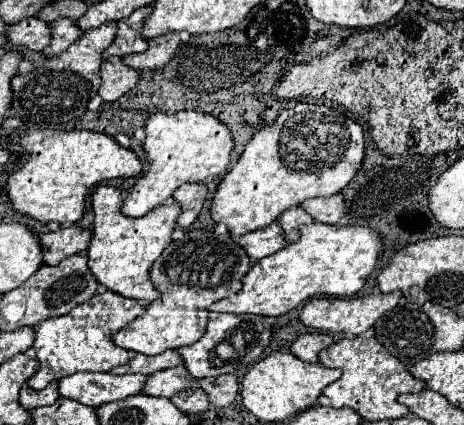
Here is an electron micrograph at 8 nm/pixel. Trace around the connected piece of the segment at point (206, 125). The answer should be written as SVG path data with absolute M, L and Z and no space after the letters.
M182 110L168 116L164 112L158 112L146 120L144 130L146 130L146 140L142 148L150 164L148 170L130 188L128 196L122 202L122 214L126 216L132 218L144 216L154 206L168 200L178 186L186 182L210 180L218 174L224 174L224 170L228 168L234 142L230 130L214 116L194 110Z

